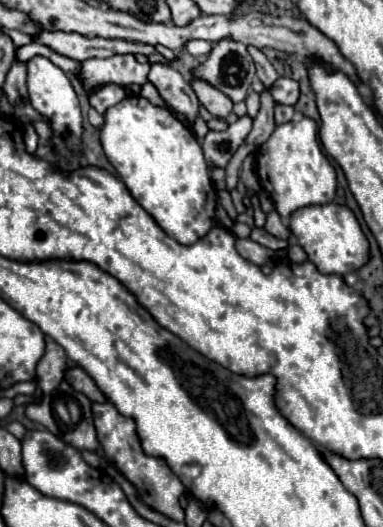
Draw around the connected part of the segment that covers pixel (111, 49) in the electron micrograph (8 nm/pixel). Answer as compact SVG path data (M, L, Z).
M41 31L35 39L75 61L85 61L91 57L111 57L117 53L131 53L131 55L143 53L147 55L149 63L167 63L163 55L155 51L153 45L127 41L127 39L85 37L81 33L65 33L65 31Z

